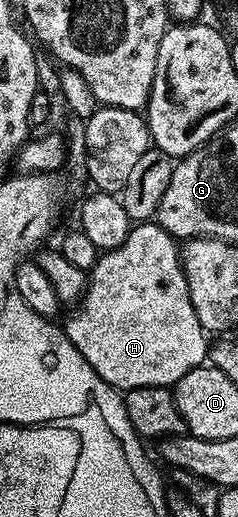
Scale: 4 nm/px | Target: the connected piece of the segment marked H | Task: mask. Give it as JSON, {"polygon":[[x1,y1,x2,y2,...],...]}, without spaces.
{"polygon":[[154,220,132,224,131,233,125,239,125,243,121,243,121,247,100,252,97,263,89,271,87,290,83,300,79,302,72,313,75,314,68,319,67,325,65,324,67,338,73,343,73,347,77,347,77,351,81,351,85,363,89,363,89,367,93,367,93,371,97,371,97,375,101,375,101,379,105,379,105,383,109,383,120,391,137,387,173,387,185,374,208,360,209,337,203,324,197,319,197,311,193,311,193,299,189,299,189,283,183,274,180,246,177,244,176,238,166,233,160,225,156,225]]}

